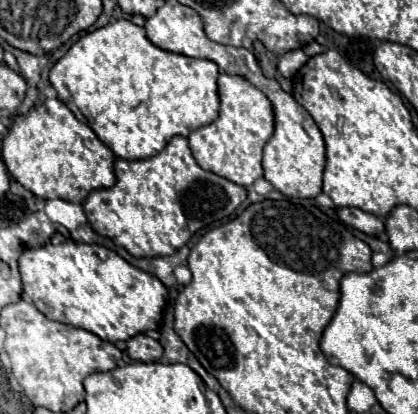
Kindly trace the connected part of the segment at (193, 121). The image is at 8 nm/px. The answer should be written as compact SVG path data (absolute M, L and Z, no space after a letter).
M114 20L98 30L80 36L74 46L50 68L50 84L74 116L88 124L96 136L124 160L142 160L156 156L172 136L188 136L192 130L210 124L218 116L218 66L210 60L172 54L154 46L142 26L130 20Z

